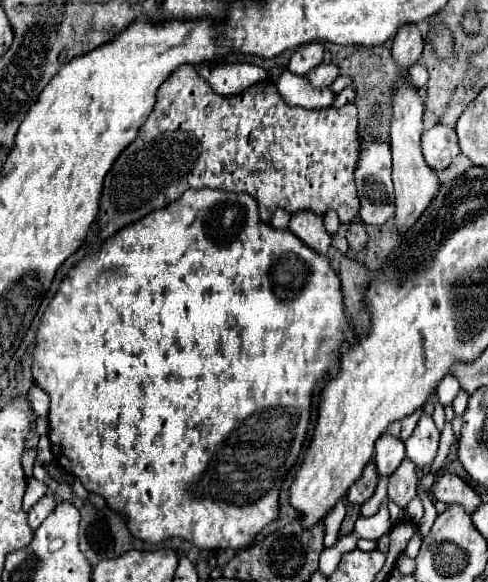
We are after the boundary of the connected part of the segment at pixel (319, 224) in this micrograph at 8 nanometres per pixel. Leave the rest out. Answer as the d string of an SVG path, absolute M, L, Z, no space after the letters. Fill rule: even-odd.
M301 210L291 214L289 230L309 248L327 254L327 248L331 244L331 236L327 234L323 226L323 216L311 212L311 210Z

